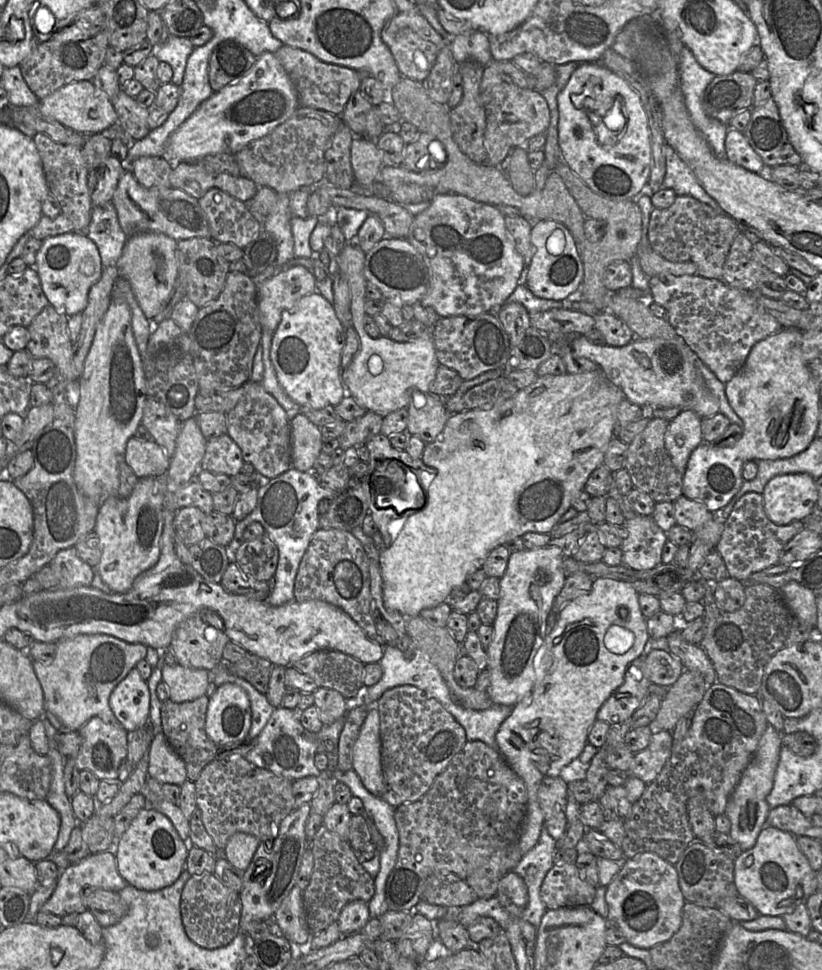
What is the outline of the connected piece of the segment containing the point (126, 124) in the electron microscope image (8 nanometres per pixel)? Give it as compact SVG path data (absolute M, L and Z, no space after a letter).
M123 91L110 98L110 102L117 113L117 123L130 139L140 140L149 134L149 108L140 106Z

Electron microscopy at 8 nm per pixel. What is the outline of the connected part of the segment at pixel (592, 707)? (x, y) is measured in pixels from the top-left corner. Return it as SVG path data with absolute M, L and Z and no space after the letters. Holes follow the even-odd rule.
M607 577L595 578L588 591L577 595L556 614L555 625L536 654L534 687L525 699L513 706L511 714L503 721L496 734L499 752L525 782L527 789L527 808L518 839L522 855L537 844L545 821L538 800L540 784L545 778L565 776L577 764L588 743L588 733L597 720L599 709L623 684L628 666L648 650L650 637L646 621L639 605L639 593L635 588L628 582ZM622 608L627 612L626 618L621 618L619 614Z

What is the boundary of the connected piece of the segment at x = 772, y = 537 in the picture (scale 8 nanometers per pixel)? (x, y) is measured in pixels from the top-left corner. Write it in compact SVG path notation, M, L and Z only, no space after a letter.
M748 492L736 502L724 521L724 529L715 550L723 558L730 577L746 583L753 573L779 563L784 546L804 528L803 521L793 521L787 525L773 523L765 513L762 494Z

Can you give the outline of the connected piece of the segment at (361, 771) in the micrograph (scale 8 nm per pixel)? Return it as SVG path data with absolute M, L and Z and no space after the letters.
M376 704L369 707L352 749L353 770L364 787L381 797L384 776L381 761L380 718Z

